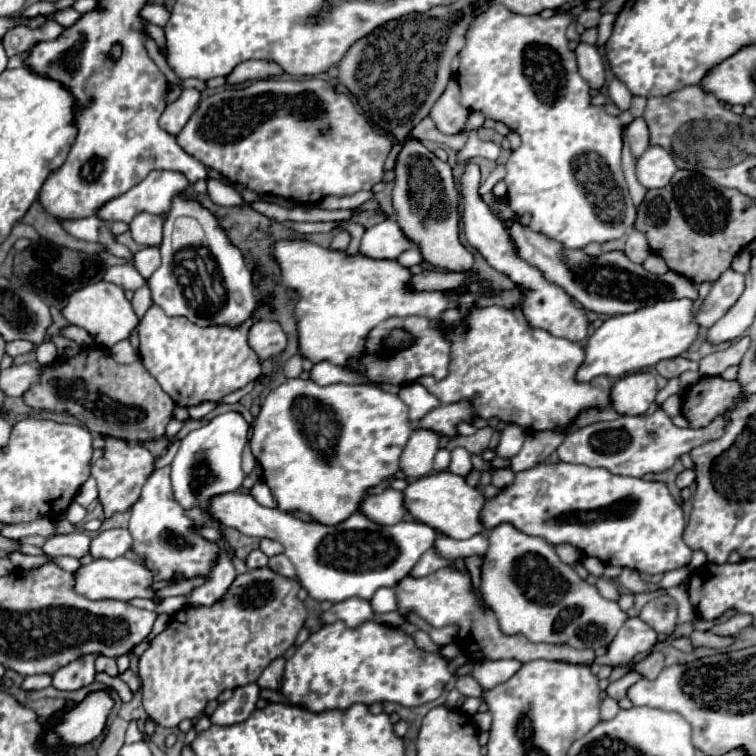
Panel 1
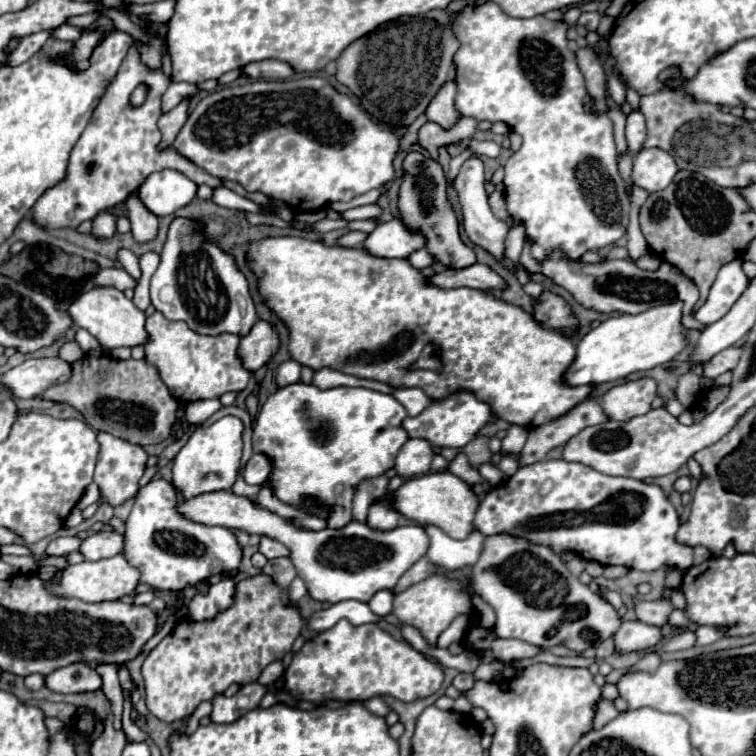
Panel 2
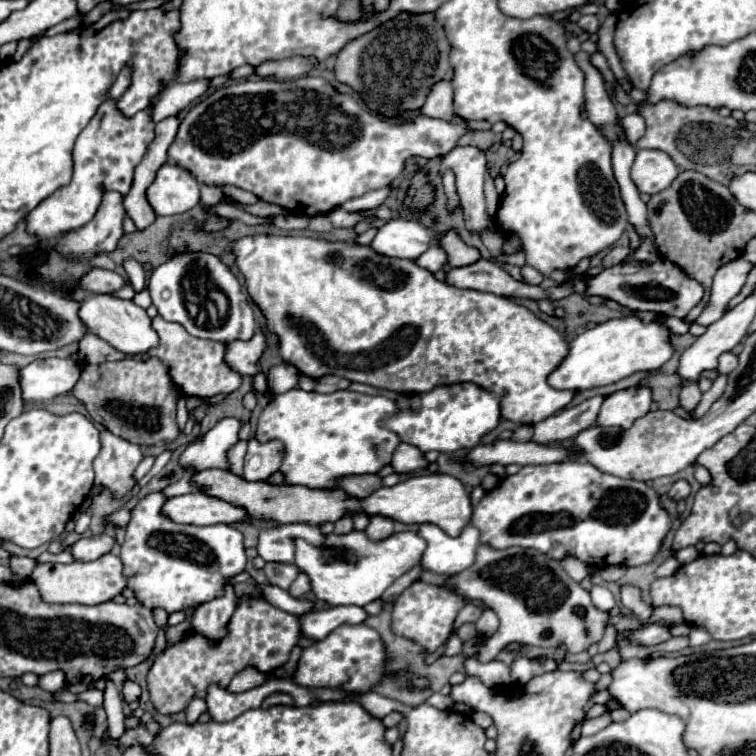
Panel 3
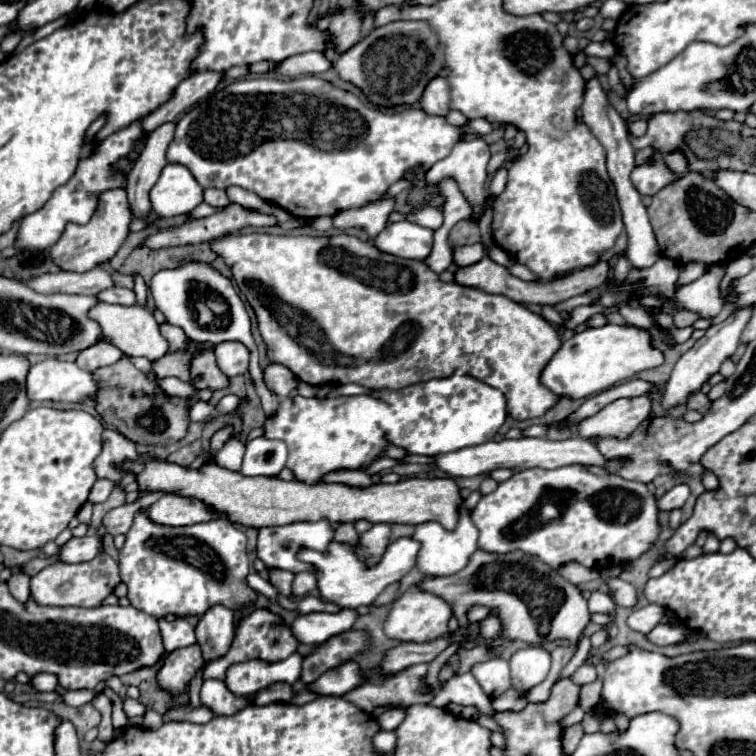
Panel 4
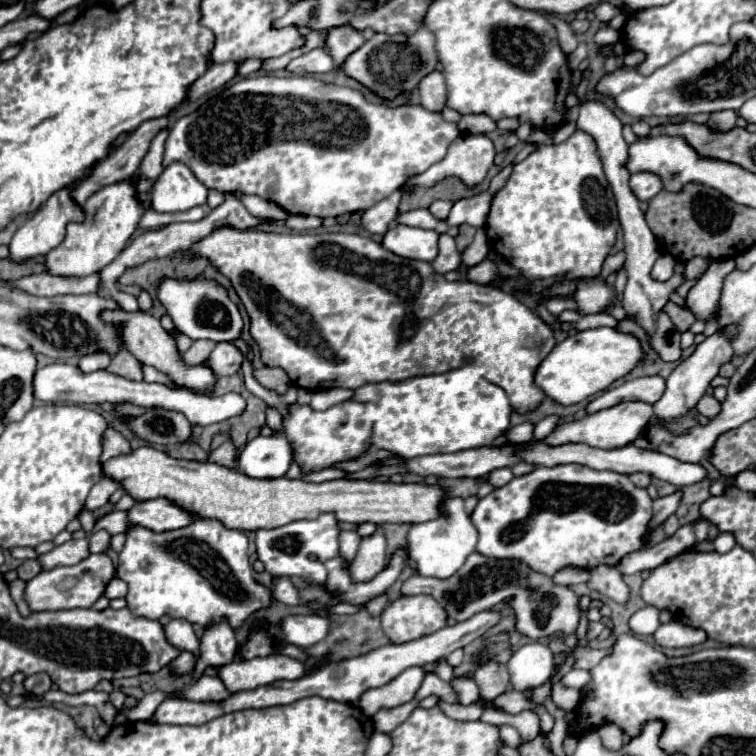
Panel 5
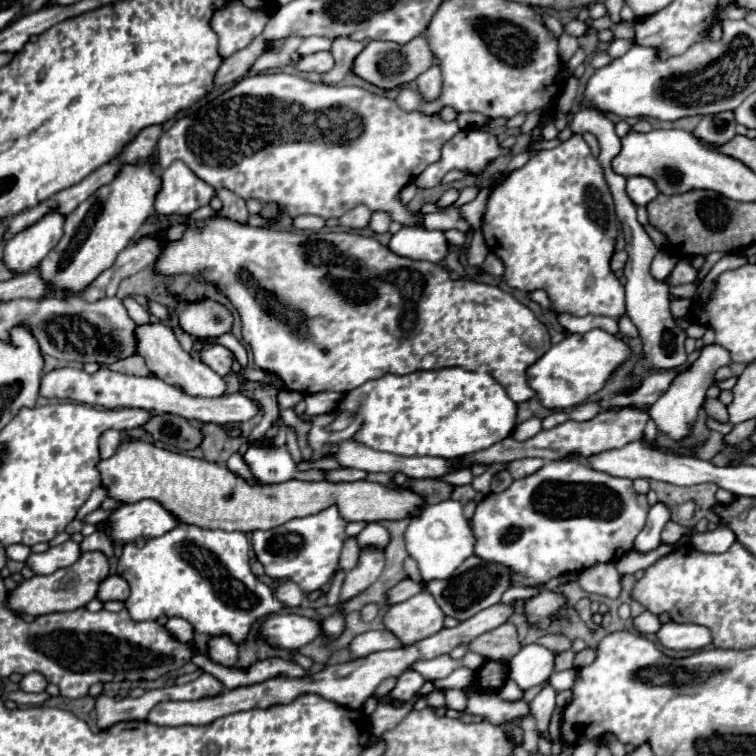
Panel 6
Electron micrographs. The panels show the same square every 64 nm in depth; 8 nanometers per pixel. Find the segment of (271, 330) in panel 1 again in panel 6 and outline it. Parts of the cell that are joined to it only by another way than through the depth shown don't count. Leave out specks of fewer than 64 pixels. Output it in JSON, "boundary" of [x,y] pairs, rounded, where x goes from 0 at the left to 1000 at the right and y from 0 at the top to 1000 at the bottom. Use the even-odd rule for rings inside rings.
{"boundary":[[[286,455],[286,458],[280,458],[278,463],[265,466],[265,476],[267,476],[270,481],[275,481],[286,495],[299,497],[299,495],[307,492],[310,468],[307,468],[307,463],[302,463],[299,458]]]}

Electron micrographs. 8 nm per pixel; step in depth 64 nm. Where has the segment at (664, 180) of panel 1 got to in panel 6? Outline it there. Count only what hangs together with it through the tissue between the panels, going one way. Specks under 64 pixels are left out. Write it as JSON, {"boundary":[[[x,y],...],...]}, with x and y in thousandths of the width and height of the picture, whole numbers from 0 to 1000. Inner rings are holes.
{"boundary":[[[833,233],[828,254],[841,272],[854,272],[860,265],[865,265],[873,257],[868,243],[862,243],[862,238],[857,238],[854,233]]]}

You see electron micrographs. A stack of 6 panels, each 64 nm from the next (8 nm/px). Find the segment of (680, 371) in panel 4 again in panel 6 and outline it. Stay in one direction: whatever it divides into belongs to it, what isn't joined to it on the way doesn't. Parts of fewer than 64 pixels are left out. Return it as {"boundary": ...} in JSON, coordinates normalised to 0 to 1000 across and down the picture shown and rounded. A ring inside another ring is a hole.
{"boundary":[[[934,455],[926,463],[923,476],[915,479],[907,489],[902,489],[894,497],[894,503],[889,503],[884,519],[878,519],[878,524],[873,524],[873,529],[860,537],[860,553],[868,558],[870,569],[884,574],[892,582],[902,582],[910,574],[910,569],[913,569],[929,532],[934,529],[934,516],[944,508],[947,489],[952,484],[960,484],[960,481],[966,481],[966,466],[952,455]]]}

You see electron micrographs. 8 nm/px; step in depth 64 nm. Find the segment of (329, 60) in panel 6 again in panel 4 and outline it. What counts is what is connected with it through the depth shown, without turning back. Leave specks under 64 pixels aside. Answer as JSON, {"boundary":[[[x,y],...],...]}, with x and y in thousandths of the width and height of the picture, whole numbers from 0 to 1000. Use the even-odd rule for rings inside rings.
{"boundary":[[[402,69],[402,71],[392,71],[373,79],[362,90],[362,95],[381,103],[392,103],[402,98],[423,98],[423,95],[431,95],[434,90],[437,90],[437,82],[426,69]]]}

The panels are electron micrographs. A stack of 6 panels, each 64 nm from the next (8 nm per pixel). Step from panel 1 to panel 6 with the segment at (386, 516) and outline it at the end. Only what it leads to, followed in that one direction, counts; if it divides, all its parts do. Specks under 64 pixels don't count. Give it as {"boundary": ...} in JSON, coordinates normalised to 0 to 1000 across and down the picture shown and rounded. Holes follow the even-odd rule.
{"boundary":[[[481,722],[476,728],[476,741],[471,751],[458,757],[450,794],[463,794],[492,775],[508,754],[508,730],[497,722]]]}

